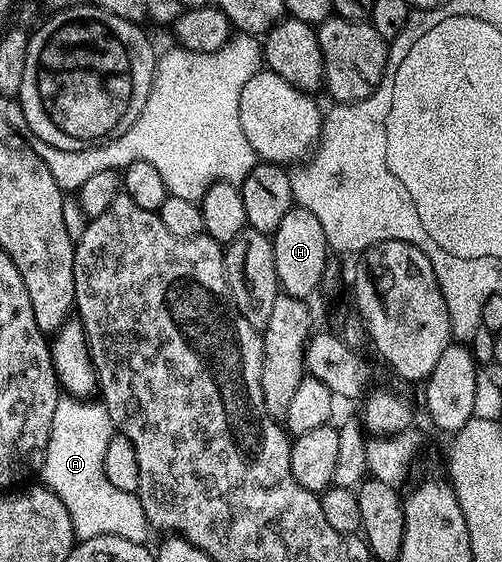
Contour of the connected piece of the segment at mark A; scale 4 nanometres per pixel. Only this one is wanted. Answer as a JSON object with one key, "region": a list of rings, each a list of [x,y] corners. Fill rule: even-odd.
{"region":[[[61,395],[39,479],[44,479],[41,480],[43,487],[62,498],[62,506],[66,506],[66,514],[70,514],[77,541],[117,536],[126,538],[126,542],[147,545],[150,525],[139,495],[118,490],[104,473],[106,446],[114,432],[113,425],[105,420],[106,412],[95,399]]]}

